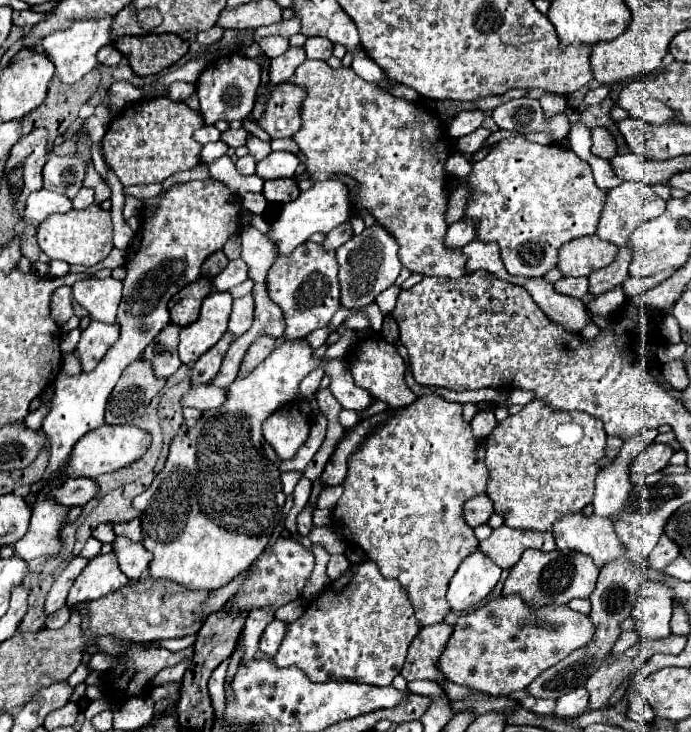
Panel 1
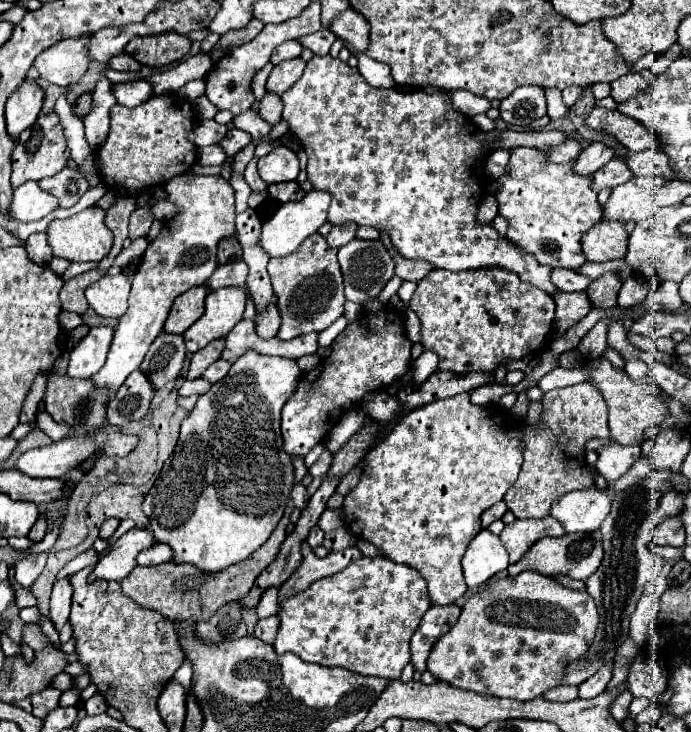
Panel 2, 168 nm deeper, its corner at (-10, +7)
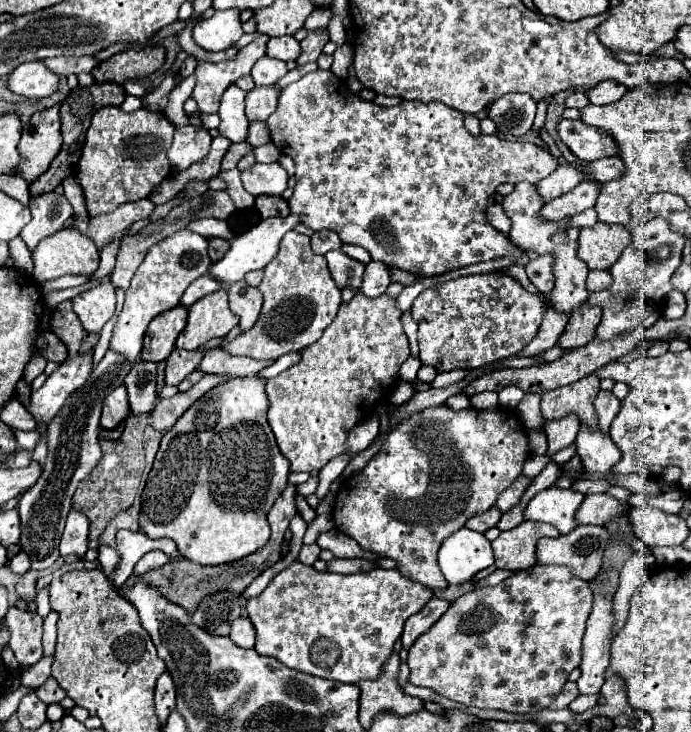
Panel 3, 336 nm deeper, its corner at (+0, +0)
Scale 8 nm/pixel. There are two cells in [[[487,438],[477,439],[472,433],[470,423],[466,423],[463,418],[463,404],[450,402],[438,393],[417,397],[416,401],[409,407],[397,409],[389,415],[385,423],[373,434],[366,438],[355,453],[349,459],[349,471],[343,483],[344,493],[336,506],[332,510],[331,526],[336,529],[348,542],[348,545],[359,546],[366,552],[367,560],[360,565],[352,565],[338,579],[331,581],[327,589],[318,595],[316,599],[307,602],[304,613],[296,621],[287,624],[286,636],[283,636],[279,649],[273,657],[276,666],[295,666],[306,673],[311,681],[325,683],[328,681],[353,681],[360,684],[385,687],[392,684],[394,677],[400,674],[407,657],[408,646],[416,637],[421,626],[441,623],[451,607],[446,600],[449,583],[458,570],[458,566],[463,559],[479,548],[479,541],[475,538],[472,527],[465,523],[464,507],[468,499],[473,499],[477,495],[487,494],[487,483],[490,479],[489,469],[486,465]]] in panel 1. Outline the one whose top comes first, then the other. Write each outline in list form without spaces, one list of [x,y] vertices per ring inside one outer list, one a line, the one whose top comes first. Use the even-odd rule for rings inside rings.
[[[436,393],[419,396],[409,407],[397,409],[396,412],[390,414],[386,422],[381,423],[381,426],[373,431],[373,434],[369,435],[369,438],[366,438],[358,451],[353,453],[349,459],[349,471],[345,483],[343,483],[344,493],[332,510],[331,526],[344,537],[348,545],[362,548],[369,560],[376,563],[383,577],[398,580],[400,585],[406,589],[408,599],[410,599],[412,606],[414,606],[416,618],[421,626],[434,625],[444,621],[446,614],[451,610],[446,600],[449,583],[463,559],[479,548],[479,541],[475,538],[472,527],[468,523],[465,523],[464,507],[468,499],[473,499],[477,495],[487,494],[487,483],[490,479],[490,473],[485,460],[486,447],[487,438],[477,439],[474,437],[471,424],[464,421],[463,404],[450,402],[450,400]]]
[[[371,560],[350,566],[338,579],[331,581],[321,595],[305,605],[302,616],[287,624],[286,636],[272,660],[280,668],[298,667],[317,683],[353,681],[377,687],[391,685],[404,666],[408,646],[421,628],[406,589],[398,580],[383,577]]]

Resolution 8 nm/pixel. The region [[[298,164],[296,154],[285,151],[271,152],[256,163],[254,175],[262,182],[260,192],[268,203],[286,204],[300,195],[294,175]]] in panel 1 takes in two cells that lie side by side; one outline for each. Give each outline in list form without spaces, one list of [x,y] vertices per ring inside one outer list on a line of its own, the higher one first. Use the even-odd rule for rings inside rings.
[[[271,152],[256,163],[254,175],[259,177],[260,182],[295,178],[294,172],[298,164],[300,164],[299,158],[294,153]]]
[[[287,178],[262,182],[260,192],[268,203],[286,204],[296,199],[301,190],[295,178]]]

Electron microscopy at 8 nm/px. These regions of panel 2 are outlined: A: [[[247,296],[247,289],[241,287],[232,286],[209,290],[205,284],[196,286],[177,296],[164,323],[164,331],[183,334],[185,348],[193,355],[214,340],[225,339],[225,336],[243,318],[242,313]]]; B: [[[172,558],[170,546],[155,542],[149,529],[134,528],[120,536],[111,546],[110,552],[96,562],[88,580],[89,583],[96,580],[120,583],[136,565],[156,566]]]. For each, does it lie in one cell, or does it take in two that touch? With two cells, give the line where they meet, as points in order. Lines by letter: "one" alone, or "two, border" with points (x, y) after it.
A: two, border (209, 290), (204, 299), (203, 312), (182, 333)
B: two, border (155, 542), (145, 547), (135, 557), (137, 564)

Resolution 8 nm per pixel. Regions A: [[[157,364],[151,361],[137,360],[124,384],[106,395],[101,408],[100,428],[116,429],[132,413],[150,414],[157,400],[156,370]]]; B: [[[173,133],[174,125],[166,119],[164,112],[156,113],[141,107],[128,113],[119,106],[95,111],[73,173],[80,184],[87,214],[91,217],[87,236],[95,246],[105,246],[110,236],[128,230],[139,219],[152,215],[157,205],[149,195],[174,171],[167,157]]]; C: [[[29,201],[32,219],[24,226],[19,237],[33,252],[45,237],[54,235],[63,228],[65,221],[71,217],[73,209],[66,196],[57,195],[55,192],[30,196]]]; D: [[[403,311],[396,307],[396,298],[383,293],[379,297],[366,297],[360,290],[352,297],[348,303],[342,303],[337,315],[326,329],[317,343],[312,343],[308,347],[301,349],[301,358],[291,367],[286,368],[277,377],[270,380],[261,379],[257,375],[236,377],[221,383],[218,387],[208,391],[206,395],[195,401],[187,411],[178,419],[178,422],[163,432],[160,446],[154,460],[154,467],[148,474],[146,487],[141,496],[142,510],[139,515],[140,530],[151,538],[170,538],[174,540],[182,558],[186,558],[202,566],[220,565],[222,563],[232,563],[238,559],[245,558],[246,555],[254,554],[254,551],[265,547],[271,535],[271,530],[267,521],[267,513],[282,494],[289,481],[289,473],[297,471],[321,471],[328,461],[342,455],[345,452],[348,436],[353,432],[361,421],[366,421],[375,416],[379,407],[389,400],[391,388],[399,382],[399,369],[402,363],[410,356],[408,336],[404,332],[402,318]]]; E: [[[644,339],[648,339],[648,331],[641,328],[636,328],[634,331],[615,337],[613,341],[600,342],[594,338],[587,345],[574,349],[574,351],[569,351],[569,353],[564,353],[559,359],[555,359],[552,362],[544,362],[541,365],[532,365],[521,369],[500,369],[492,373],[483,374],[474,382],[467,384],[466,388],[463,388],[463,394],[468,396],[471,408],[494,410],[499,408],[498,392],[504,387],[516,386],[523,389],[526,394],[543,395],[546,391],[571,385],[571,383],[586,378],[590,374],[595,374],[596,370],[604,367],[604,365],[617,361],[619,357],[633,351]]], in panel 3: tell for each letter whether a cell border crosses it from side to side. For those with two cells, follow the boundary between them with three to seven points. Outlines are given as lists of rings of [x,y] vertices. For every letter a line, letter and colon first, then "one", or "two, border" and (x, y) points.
A: two, border (124, 384), (127, 398), (131, 412)
B: two, border (148, 198), (123, 202), (115, 209), (91, 218)
C: one
D: two, border (267, 380), (264, 385), (268, 402), (266, 420), (277, 447), (288, 461), (291, 471)
E: two, border (497, 392), (483, 391), (468, 396)

